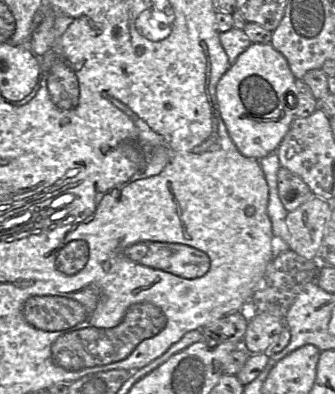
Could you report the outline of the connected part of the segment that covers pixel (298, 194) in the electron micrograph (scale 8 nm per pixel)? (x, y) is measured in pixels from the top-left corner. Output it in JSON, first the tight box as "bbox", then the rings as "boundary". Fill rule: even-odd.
{"bbox":[277,167,315,212],"boundary":[[[284,167],[278,171],[277,185],[279,198],[287,212],[294,211],[315,196],[298,175]]]}

